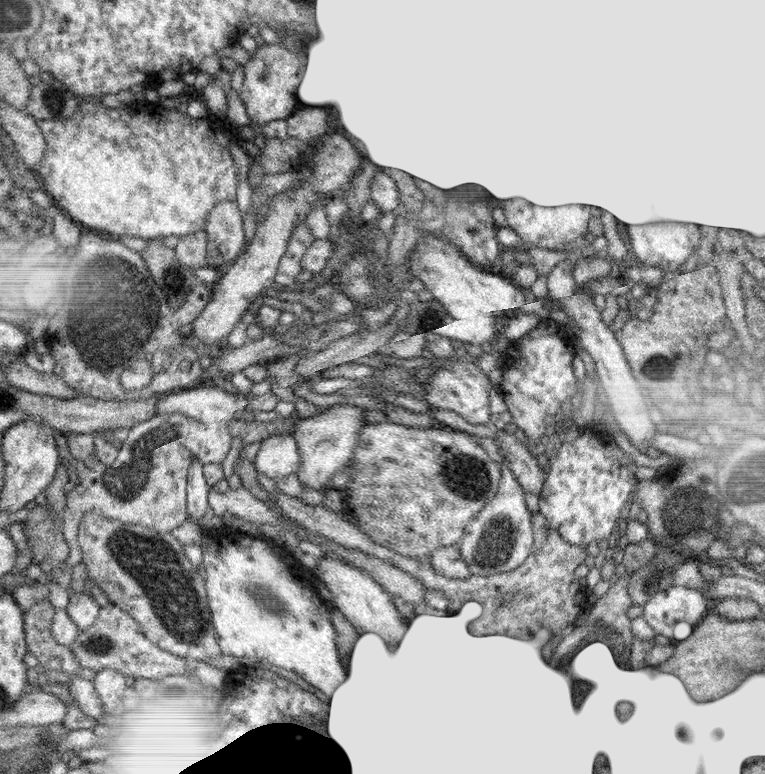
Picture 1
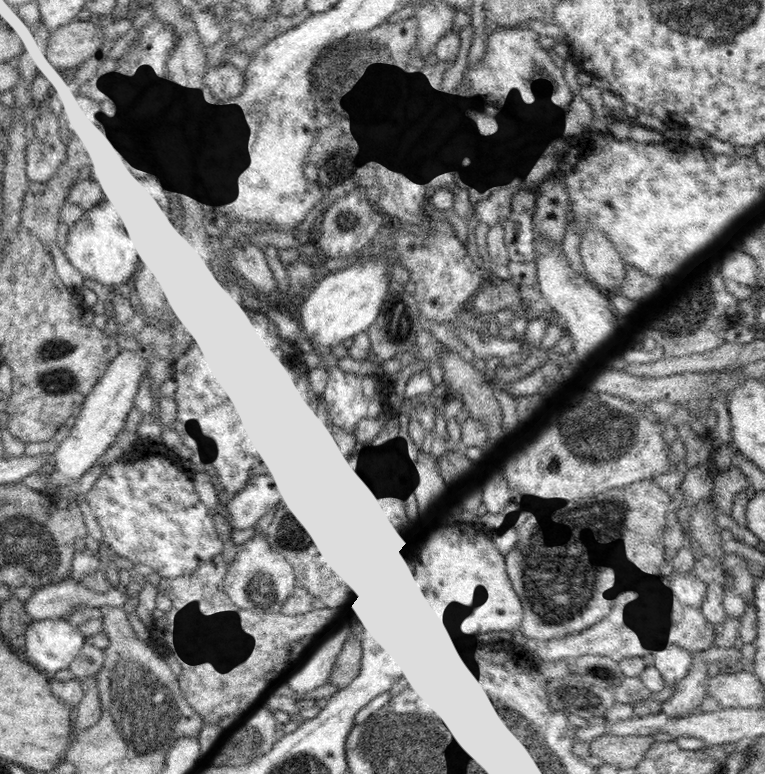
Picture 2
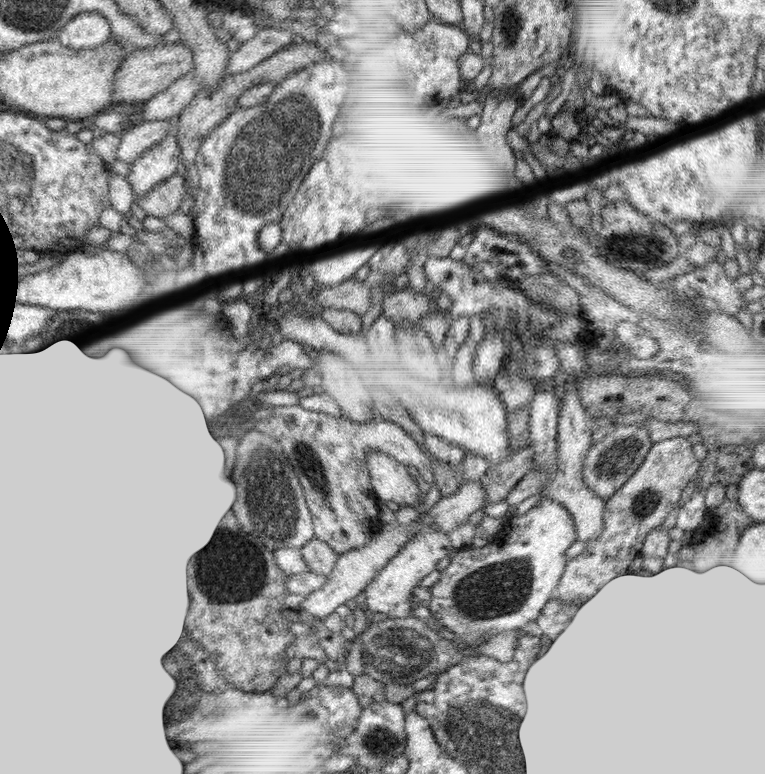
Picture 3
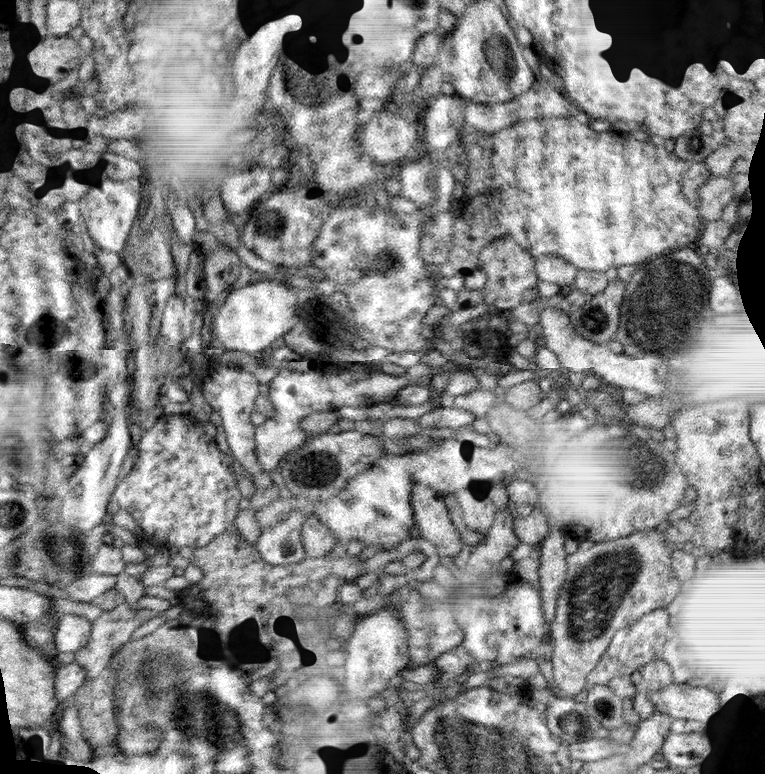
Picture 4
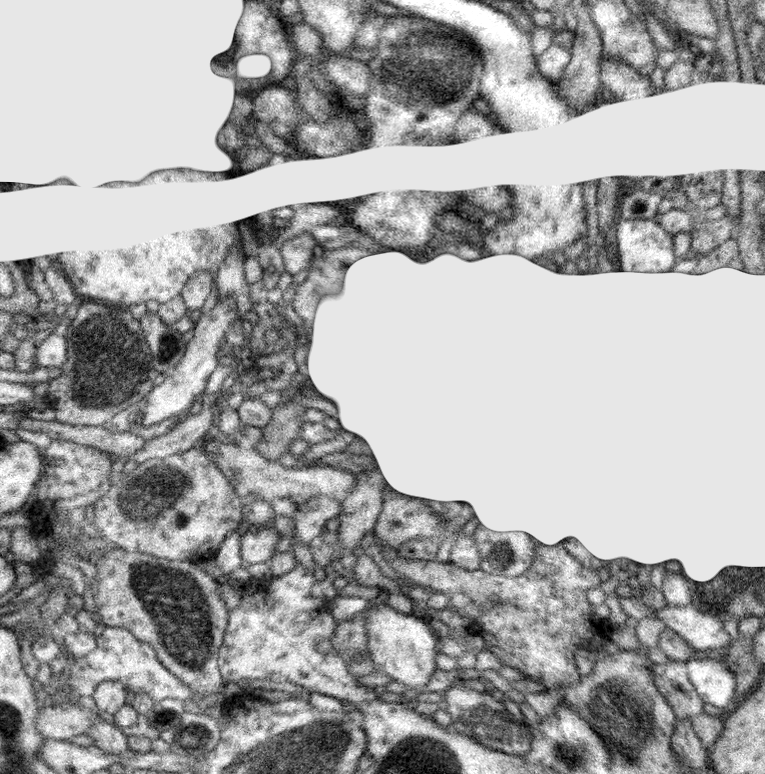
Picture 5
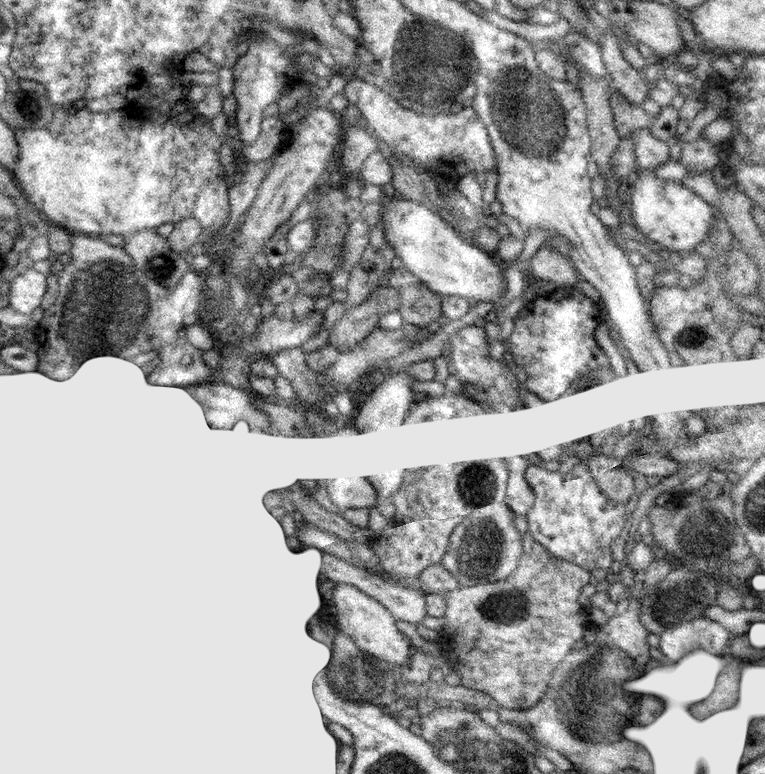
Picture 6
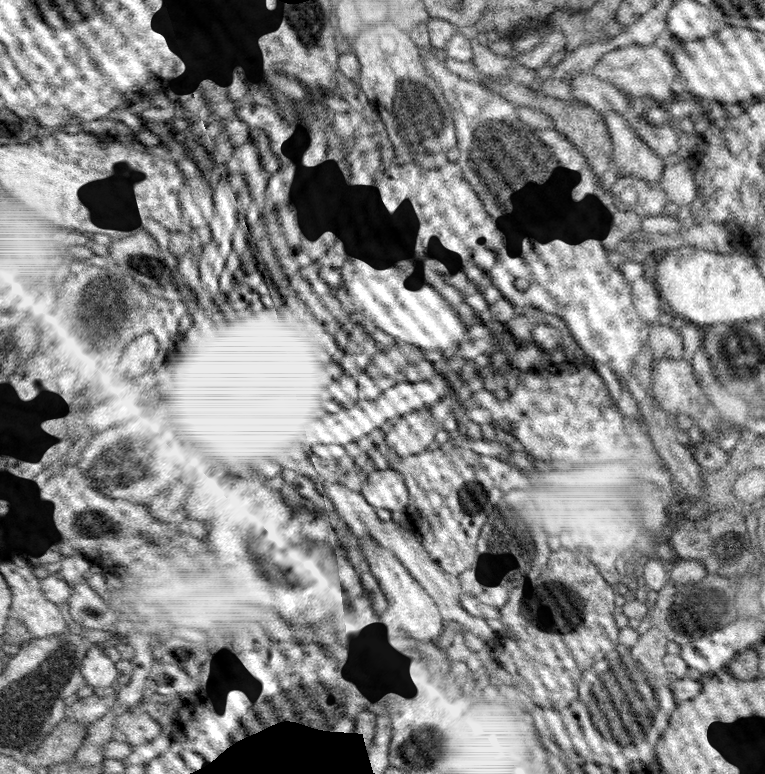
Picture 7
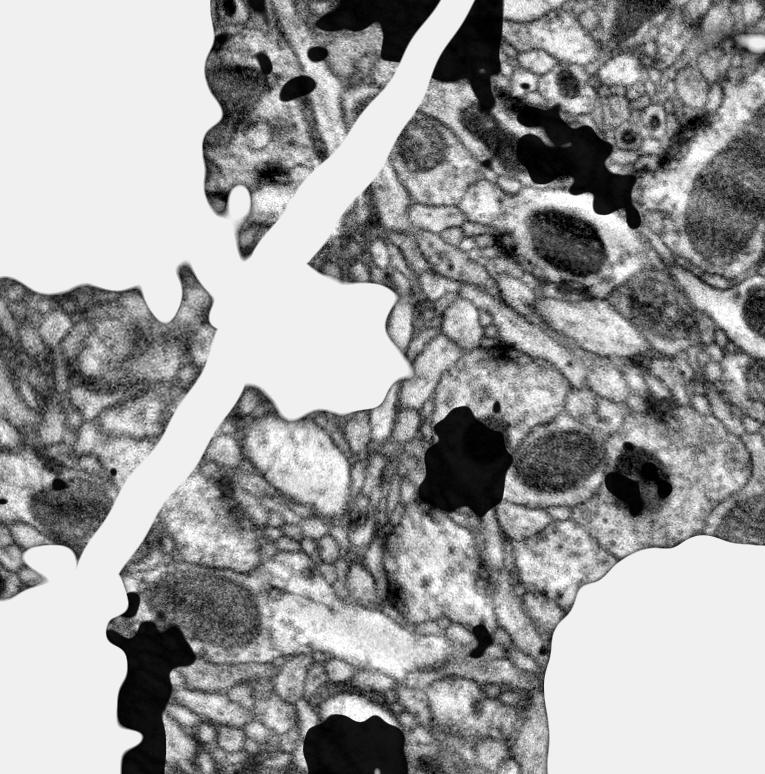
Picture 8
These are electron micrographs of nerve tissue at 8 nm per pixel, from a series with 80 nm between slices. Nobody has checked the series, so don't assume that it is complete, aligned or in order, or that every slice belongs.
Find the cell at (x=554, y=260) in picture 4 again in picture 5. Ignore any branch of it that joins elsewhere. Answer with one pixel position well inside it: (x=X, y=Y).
(x=196, y=293)

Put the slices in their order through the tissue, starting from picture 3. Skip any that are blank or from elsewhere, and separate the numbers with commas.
3, 7, 8, 6, 1, 2, 5, 4

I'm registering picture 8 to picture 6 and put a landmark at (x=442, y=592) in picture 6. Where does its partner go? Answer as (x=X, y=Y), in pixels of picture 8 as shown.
(x=598, y=410)

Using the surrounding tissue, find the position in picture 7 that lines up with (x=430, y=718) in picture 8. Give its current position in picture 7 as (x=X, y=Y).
(x=692, y=354)

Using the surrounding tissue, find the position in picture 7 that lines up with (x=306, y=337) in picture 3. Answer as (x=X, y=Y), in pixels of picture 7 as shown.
(x=456, y=385)

